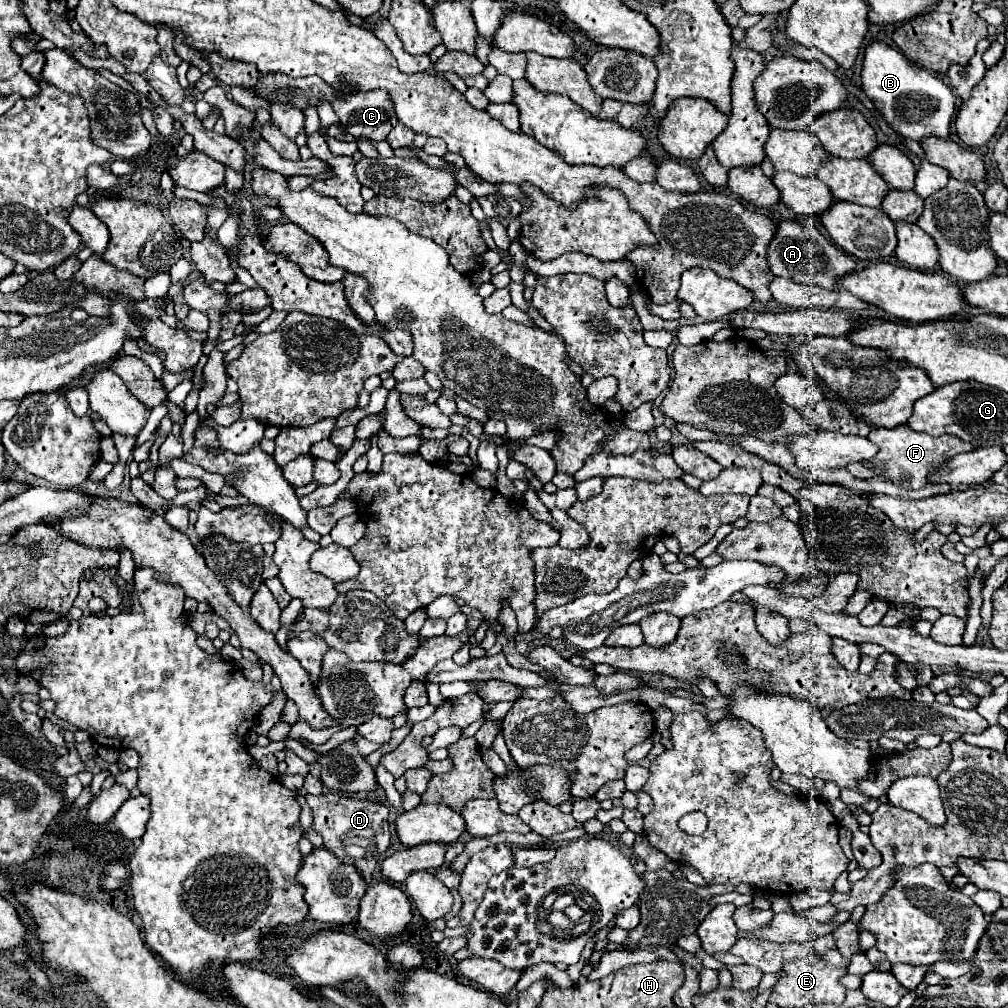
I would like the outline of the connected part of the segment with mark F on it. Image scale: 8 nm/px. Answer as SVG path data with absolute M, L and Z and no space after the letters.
M900 425L894 429L872 429L868 439L878 445L876 457L872 461L862 461L864 467L874 469L878 475L882 475L886 481L894 483L896 487L902 489L920 489L926 485L926 477L942 465L948 457L954 457L964 451L972 451L974 447L968 445L966 441L960 441L958 437L952 435L942 435L942 437L930 437L928 433L920 433L910 429L908 425Z

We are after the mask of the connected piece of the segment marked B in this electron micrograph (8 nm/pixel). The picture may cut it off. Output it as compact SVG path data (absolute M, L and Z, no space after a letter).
M872 41L866 47L860 85L874 107L884 115L884 119L904 137L914 141L920 141L928 135L948 137L950 121L956 109L952 89L940 77L922 67L916 67L910 59L884 41Z

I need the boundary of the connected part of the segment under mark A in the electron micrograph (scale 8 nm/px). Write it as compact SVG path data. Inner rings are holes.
M782 221L776 225L776 233L766 249L766 255L768 255L770 271L774 275L792 279L796 283L818 285L824 289L834 289L838 277L858 269L854 259L846 251L838 249L830 239L826 239L816 227L812 225L804 227L796 221Z

